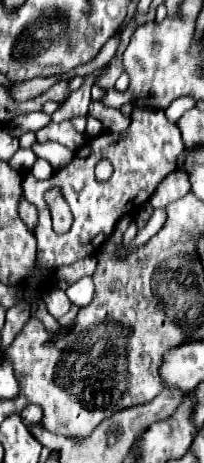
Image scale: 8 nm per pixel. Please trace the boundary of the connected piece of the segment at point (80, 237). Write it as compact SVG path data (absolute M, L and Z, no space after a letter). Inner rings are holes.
M134 108L130 114L130 126L124 132L106 132L92 138L76 152L74 160L56 170L52 178L40 182L34 180L32 174L26 174L22 188L26 200L38 210L38 224L34 228L38 230L38 262L48 270L56 270L94 254L108 238L108 232L114 230L118 218L124 214L134 214L150 200L158 182L176 170L176 162L182 152L184 144L180 130L176 124L168 122L163 109ZM102 158L110 158L114 164L114 174L106 182L98 182L94 178L94 166ZM54 186L62 190L62 196L74 214L72 230L64 236L54 234L50 208L44 200L46 190Z

